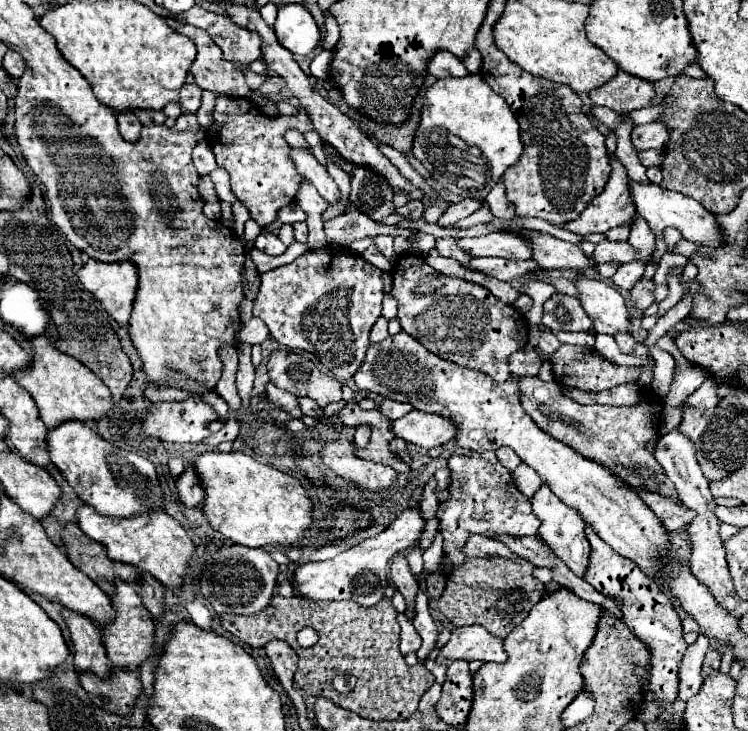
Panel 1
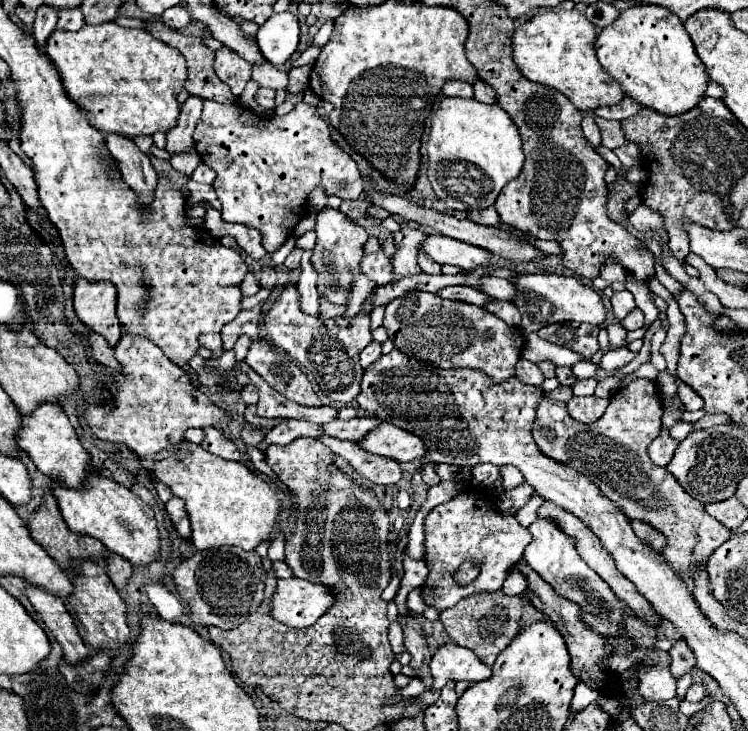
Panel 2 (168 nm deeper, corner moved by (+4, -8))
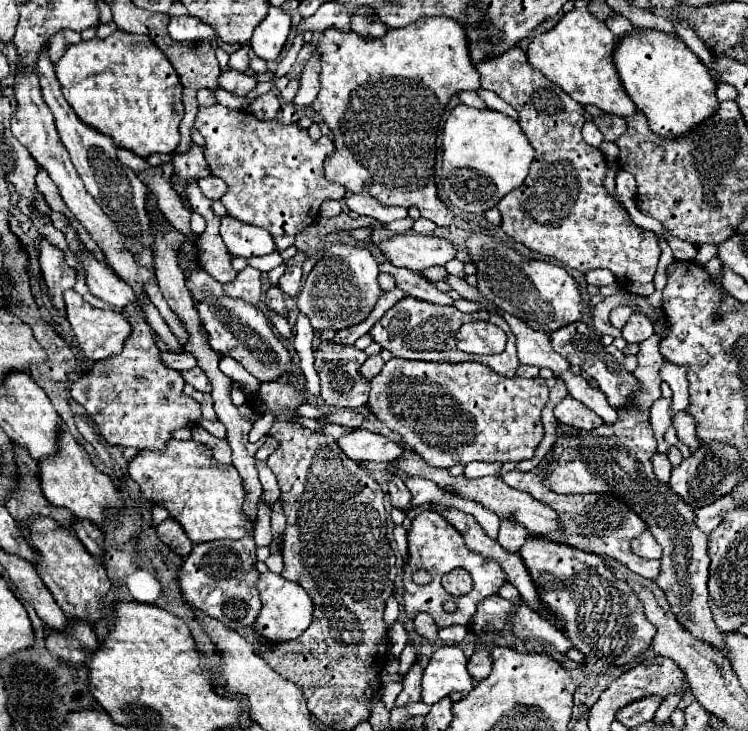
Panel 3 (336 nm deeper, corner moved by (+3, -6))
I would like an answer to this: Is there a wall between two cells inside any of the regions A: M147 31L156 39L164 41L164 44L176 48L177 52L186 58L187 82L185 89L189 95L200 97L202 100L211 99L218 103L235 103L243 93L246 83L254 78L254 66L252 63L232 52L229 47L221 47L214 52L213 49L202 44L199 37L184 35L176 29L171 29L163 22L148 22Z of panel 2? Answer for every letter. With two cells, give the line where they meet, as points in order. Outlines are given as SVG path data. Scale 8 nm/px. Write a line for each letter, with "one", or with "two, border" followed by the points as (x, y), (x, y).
A: two, border (215, 52), (212, 63), (213, 71), (237, 98)

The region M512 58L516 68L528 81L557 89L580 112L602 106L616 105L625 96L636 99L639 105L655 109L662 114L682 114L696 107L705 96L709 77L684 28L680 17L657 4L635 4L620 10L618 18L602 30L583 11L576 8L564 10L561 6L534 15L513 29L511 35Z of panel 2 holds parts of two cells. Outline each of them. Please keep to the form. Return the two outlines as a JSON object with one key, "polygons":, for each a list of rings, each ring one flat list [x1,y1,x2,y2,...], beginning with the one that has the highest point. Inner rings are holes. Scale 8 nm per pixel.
{"polygons":[[[635,4,599,30,595,40,598,62,620,84,625,96,662,114,682,114,705,96,709,77,680,17,657,4]],[[561,6,534,15,513,29,512,58,516,68,528,81,557,89,580,112,616,105,625,97,620,84,600,65,595,51,599,30,583,11,564,10]]]}

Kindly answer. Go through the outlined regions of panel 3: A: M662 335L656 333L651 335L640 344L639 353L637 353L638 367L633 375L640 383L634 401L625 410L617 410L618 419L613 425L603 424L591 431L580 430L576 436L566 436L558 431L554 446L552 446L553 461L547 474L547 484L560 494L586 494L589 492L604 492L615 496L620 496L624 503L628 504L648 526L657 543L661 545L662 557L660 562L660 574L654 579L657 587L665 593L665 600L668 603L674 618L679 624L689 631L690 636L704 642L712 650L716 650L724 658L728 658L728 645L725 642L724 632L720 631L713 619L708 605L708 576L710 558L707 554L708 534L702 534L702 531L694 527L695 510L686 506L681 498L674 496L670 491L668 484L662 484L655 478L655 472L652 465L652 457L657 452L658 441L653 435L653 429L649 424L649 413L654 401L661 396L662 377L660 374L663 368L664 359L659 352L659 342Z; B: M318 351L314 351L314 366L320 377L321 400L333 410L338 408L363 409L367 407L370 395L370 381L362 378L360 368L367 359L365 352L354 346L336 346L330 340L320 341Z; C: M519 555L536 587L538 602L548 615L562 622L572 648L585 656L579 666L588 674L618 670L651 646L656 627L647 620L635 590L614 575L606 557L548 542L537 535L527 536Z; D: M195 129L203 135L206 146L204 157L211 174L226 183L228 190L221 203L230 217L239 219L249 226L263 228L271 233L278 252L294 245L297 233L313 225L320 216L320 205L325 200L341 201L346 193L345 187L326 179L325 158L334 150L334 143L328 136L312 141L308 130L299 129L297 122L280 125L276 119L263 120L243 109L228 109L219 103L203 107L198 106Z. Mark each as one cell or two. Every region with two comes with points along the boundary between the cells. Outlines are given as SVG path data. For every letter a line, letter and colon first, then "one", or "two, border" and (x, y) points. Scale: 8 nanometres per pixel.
A: one
B: one
C: one
D: one

